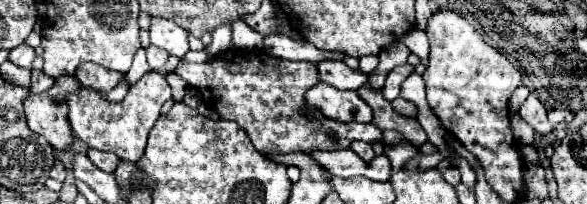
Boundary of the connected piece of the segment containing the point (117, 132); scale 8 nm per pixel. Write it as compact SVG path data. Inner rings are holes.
M148 71L134 87L130 87L124 101L118 105L112 105L106 94L102 95L91 89L72 93L68 97L68 107L70 107L68 119L74 135L80 137L88 147L98 151L110 151L124 161L136 163L144 155L148 131L152 129L154 121L160 117L162 105L170 99L172 99L172 89L166 83L166 77L158 71Z

